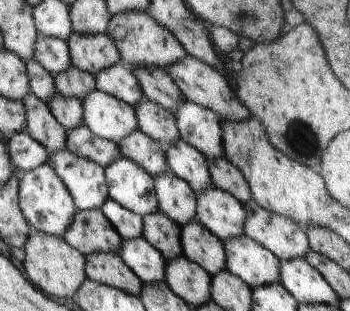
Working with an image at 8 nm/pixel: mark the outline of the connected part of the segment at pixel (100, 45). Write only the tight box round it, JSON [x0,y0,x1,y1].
[66,32,121,76]

